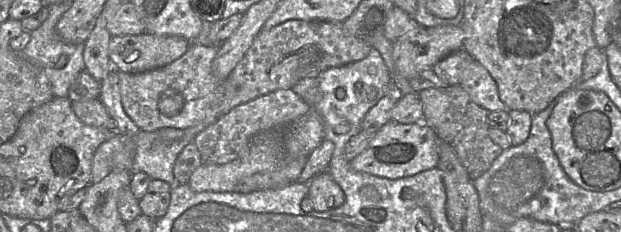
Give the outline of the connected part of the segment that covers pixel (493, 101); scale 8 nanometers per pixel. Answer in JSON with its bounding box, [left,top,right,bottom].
[460,60,511,111]

